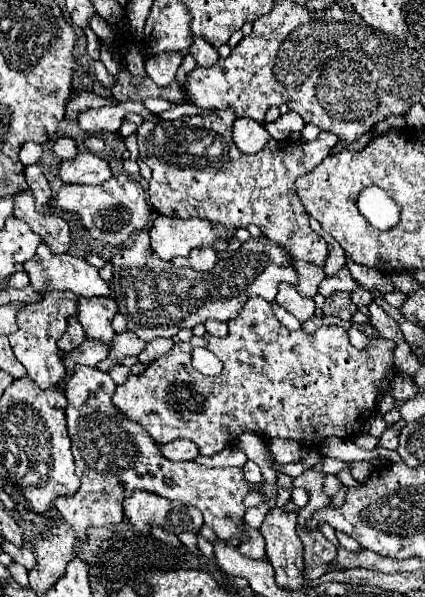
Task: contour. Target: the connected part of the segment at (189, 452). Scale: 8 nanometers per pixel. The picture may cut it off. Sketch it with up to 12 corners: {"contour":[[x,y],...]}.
{"contour":[[185,438],[163,444],[161,454],[173,460],[201,456],[199,446]]}

